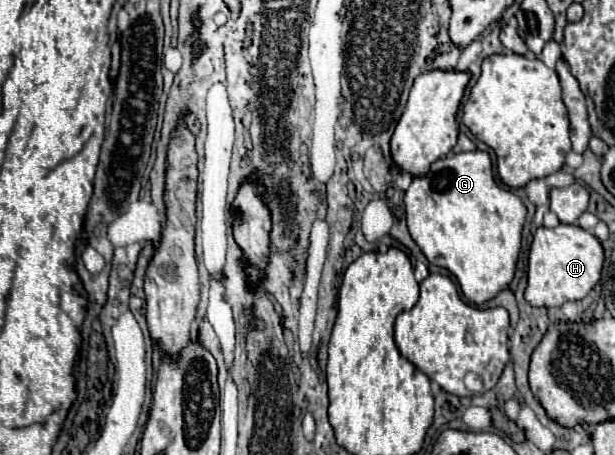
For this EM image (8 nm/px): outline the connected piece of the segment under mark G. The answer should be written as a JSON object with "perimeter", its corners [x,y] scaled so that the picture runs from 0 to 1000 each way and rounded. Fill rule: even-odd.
{"perimeter":[[[748,334],[709,352],[693,387],[670,396],[657,453],[673,532],[702,580],[741,607],[764,664],[784,668],[833,620],[855,453],[807,404],[793,334]]]}

